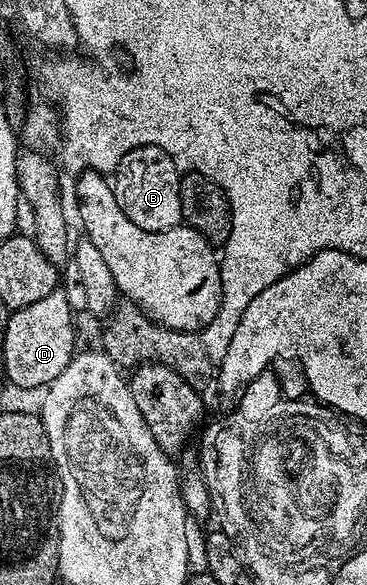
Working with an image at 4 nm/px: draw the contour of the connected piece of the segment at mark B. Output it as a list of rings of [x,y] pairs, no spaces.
[[[139,146],[129,151],[113,172],[115,203],[137,228],[145,232],[165,232],[183,222],[180,177],[181,171],[164,150],[156,146]]]

